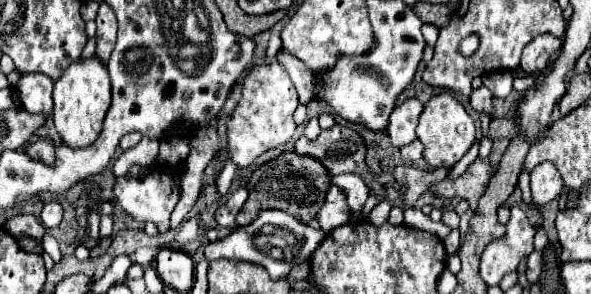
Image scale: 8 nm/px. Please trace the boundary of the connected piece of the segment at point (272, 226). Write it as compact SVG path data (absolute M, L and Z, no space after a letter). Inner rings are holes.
M264 210L262 214L258 214L258 218L254 222L250 222L248 226L238 226L232 234L216 240L216 242L210 242L204 250L204 256L206 260L218 260L218 258L228 258L228 260L238 260L238 262L254 262L258 266L264 266L270 274L270 278L286 278L288 272L302 264L302 262L308 262L314 254L314 250L322 244L324 240L324 232L322 230L314 230L310 228L308 224L302 224L298 222L296 218L292 218L290 214L284 214L280 210ZM276 234L278 238L282 238L286 242L284 248L280 248L280 258L272 258L270 252L276 250L272 244L268 244L268 238Z

